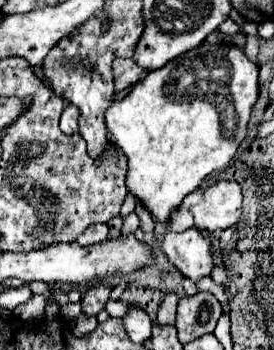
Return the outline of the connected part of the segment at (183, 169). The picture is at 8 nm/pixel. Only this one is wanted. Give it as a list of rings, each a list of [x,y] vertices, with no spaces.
[[[230,46],[226,58],[232,74],[228,90],[236,110],[236,126],[230,130],[224,128],[218,108],[208,98],[192,96],[186,100],[184,96],[176,96],[168,90],[168,76],[178,68],[176,60],[160,70],[148,72],[148,76],[138,82],[124,100],[114,102],[104,112],[104,122],[112,134],[114,146],[128,158],[128,190],[160,222],[164,222],[172,208],[178,208],[182,198],[194,192],[210,172],[220,170],[220,166],[230,162],[246,134],[250,110],[258,100],[258,66],[248,60],[238,46]]]

